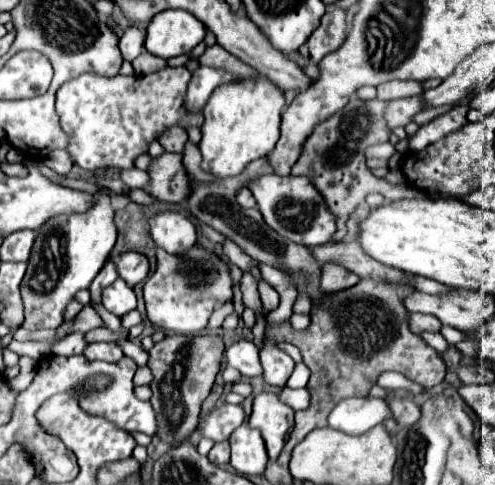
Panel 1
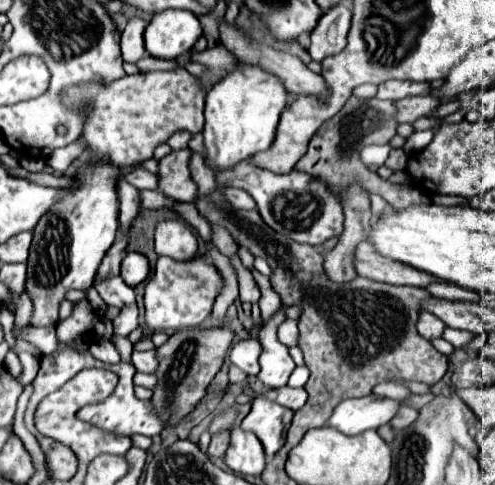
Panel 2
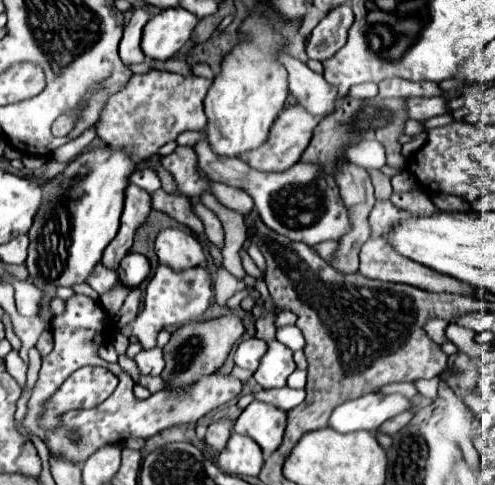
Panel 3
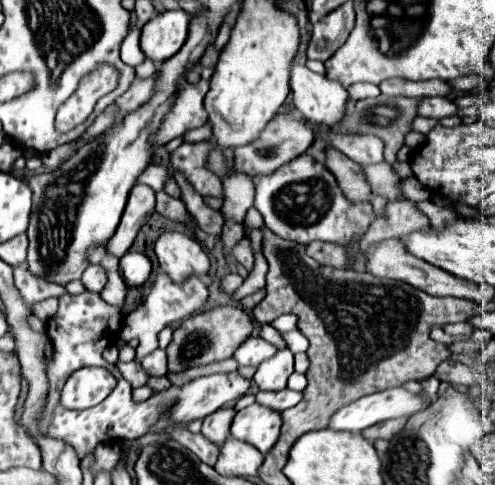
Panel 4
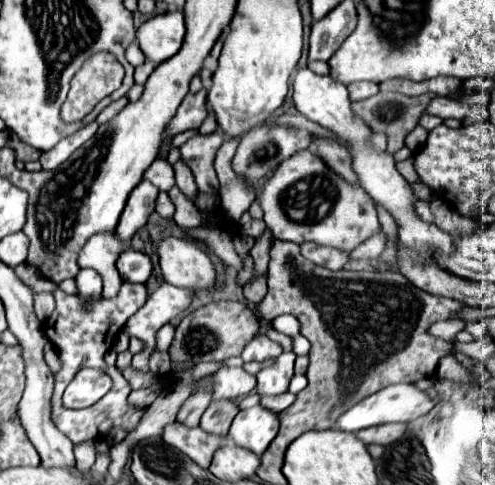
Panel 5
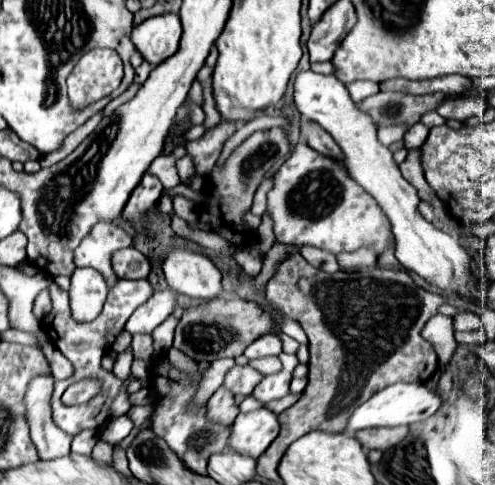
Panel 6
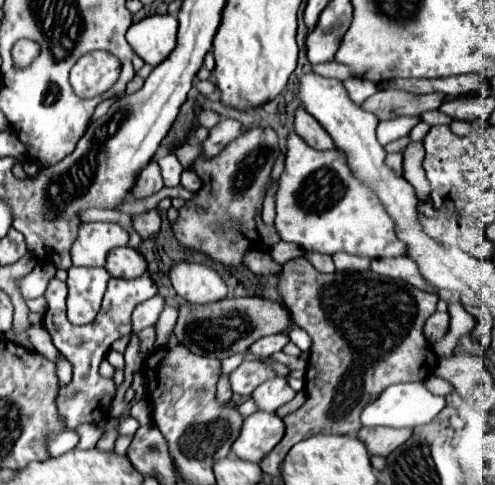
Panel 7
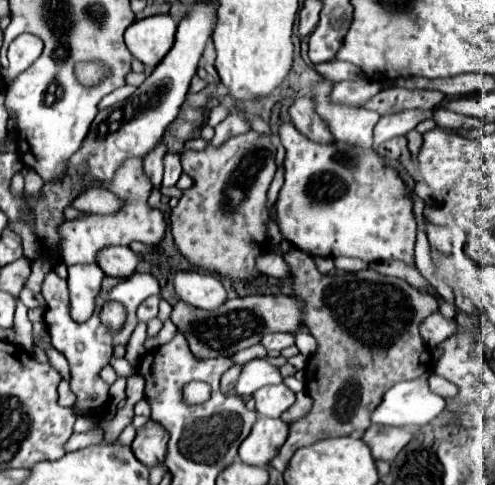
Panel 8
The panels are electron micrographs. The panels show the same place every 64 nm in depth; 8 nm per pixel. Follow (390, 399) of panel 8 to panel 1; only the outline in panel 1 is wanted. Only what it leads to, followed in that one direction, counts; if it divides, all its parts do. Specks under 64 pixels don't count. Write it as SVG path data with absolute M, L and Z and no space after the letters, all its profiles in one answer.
M346 398L328 416L328 426L346 434L364 434L390 416L388 402L382 398Z

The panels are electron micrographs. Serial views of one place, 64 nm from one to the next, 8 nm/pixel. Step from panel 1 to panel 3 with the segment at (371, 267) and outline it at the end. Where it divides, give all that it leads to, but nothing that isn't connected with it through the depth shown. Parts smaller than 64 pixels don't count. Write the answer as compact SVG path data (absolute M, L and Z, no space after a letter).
M368 240L362 250L360 250L360 270L358 270L362 276L366 278L372 278L372 280L384 280L384 282L400 282L400 284L408 284L408 286L416 286L416 288L422 288L422 290L428 290L428 292L450 292L450 294L472 294L472 292L478 292L474 290L472 286L468 284L462 284L460 280L456 278L450 278L450 276L444 276L444 274L438 274L430 268L422 268L420 264L396 254L384 240Z

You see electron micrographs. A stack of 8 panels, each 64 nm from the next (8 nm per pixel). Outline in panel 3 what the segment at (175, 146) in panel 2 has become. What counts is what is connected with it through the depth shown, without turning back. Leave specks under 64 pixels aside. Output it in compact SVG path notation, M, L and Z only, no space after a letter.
M186 131L177 136L176 143L178 146L193 146L198 140L204 138L205 134L202 132Z

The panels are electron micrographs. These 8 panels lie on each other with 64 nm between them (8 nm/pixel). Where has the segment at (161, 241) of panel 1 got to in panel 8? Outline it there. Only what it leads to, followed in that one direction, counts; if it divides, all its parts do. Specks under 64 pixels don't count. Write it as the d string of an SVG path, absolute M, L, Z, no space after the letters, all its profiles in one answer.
M178 270L174 274L174 288L180 300L204 310L214 310L226 300L220 278L208 270Z

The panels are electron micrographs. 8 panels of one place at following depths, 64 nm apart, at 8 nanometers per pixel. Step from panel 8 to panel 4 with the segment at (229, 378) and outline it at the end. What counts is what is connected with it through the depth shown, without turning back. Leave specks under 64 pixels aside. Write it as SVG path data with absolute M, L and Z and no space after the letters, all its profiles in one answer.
M220 408L204 418L202 424L202 436L214 442L216 446L222 446L224 440L230 436L230 426L236 416L234 408Z

